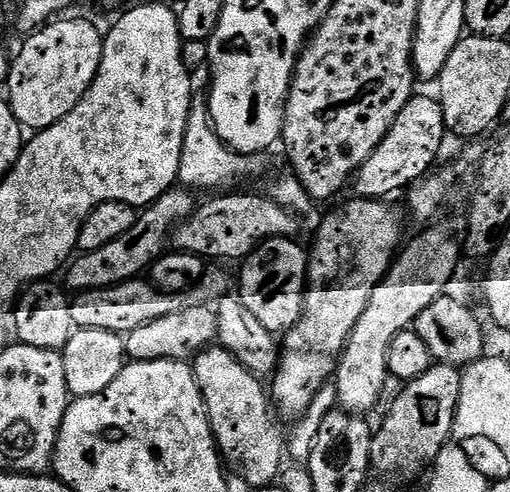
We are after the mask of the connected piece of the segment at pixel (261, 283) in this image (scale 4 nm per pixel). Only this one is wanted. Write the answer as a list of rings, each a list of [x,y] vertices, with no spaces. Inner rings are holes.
[[[268,237],[267,239],[264,239],[261,244],[257,246],[252,252],[250,252],[245,259],[242,261],[242,264],[240,265],[240,272],[239,272],[239,290],[237,290],[237,297],[240,303],[244,306],[244,308],[260,323],[262,323],[263,328],[268,330],[269,332],[272,332],[274,334],[285,334],[293,329],[294,325],[298,324],[300,319],[303,315],[304,310],[304,302],[305,302],[305,293],[306,289],[308,287],[308,257],[307,257],[307,250],[306,247],[303,248],[297,244],[298,241],[295,241],[294,239],[288,238],[288,237]]]

